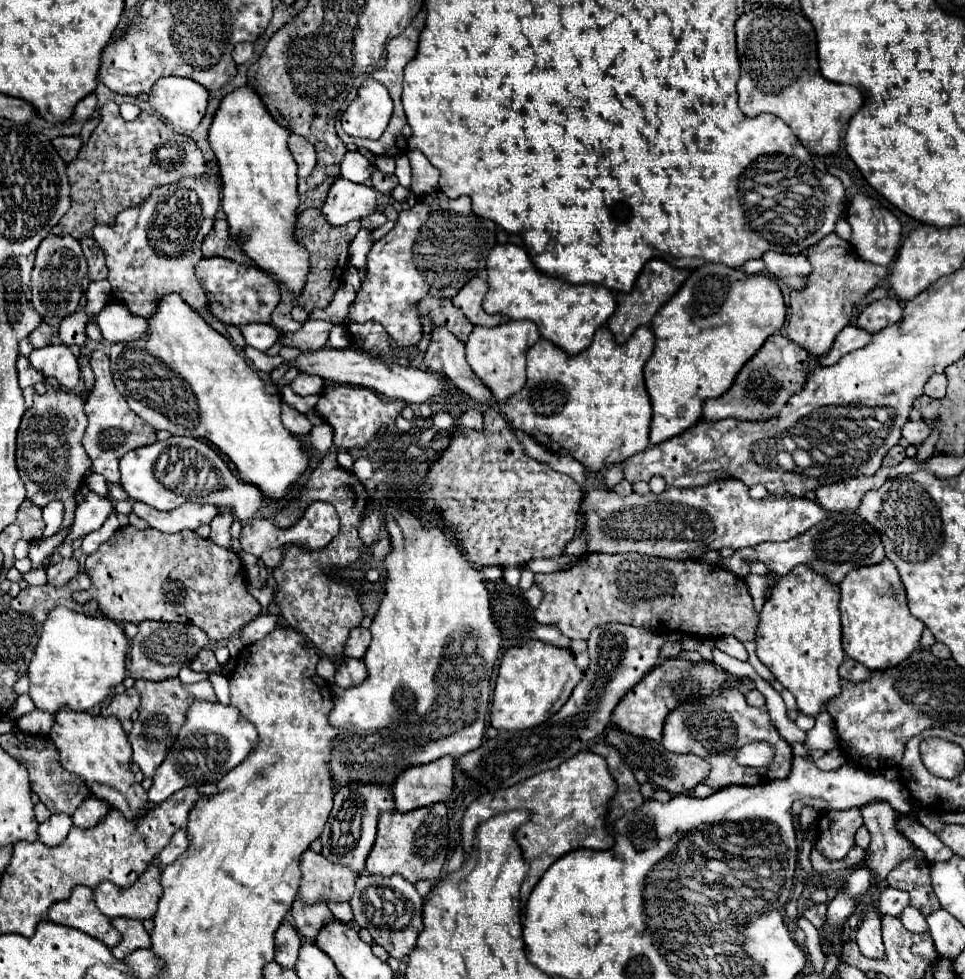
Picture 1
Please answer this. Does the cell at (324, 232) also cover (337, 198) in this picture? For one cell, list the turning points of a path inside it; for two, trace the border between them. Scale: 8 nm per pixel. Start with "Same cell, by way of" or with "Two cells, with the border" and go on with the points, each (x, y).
Two cells, with the border (320, 209), (327, 222), (333, 226), (342, 226), (353, 220), (360, 220)

